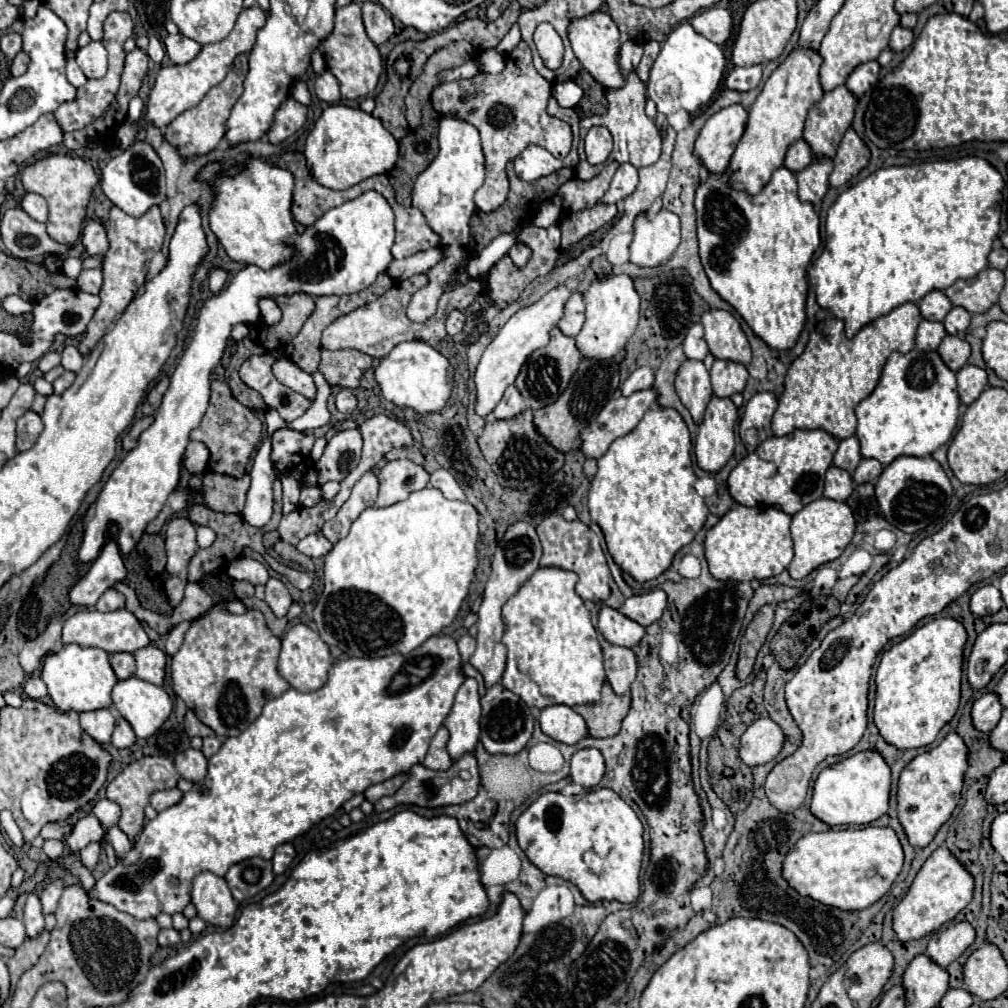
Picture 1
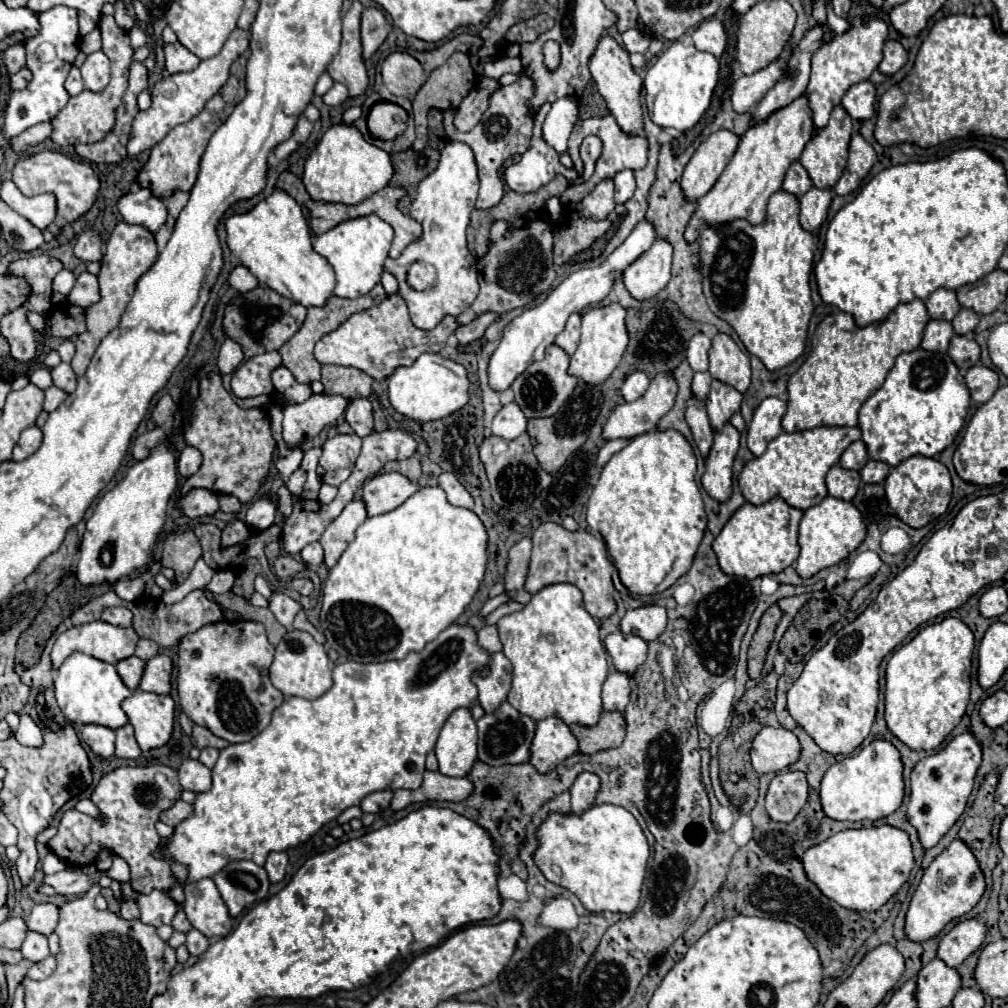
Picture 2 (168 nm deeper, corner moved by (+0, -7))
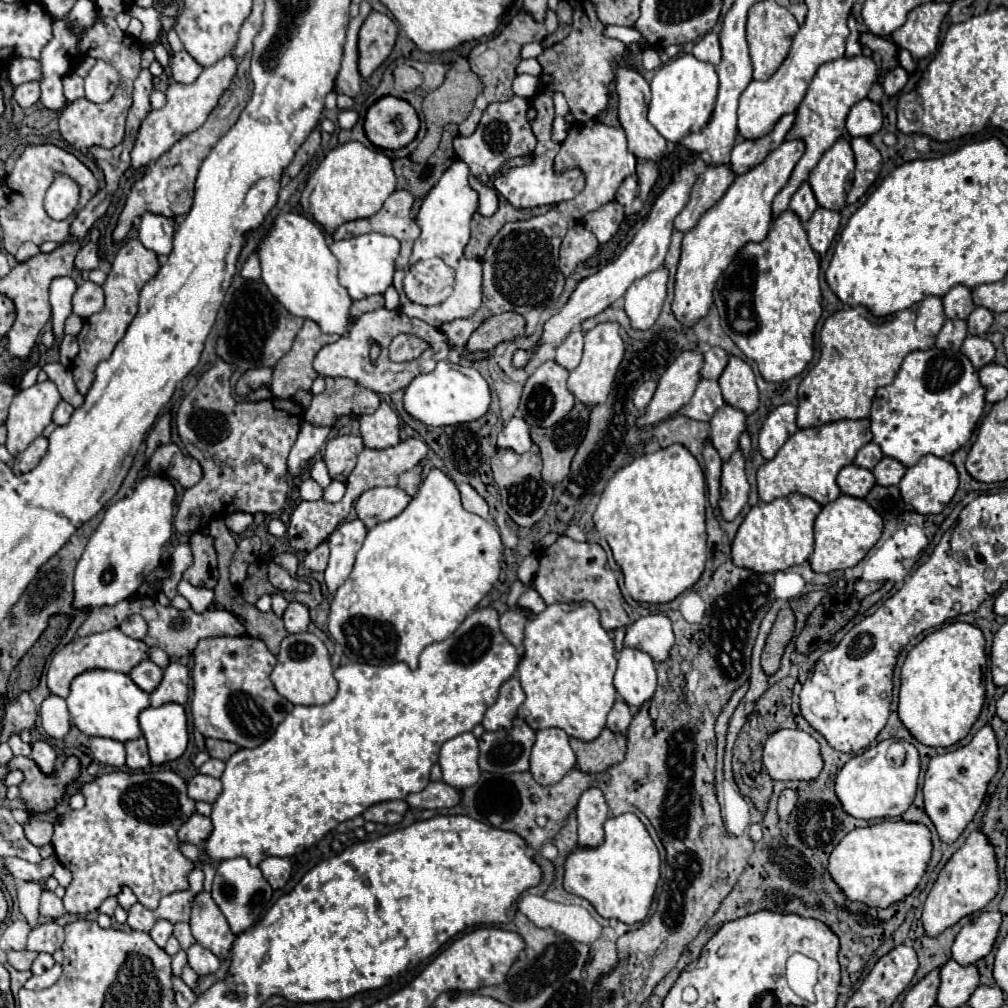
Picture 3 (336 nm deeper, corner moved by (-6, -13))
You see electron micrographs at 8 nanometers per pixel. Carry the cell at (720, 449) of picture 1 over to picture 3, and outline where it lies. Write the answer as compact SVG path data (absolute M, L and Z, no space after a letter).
M737 448L735 454L727 462L723 462L721 498L719 498L721 516L725 520L733 520L747 504L747 496L749 496L749 482L745 478L745 458L741 454L741 448Z

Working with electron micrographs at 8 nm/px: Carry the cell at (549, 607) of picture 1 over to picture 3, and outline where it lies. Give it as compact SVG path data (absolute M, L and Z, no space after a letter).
M555 602L547 606L525 626L523 654L517 666L525 702L517 716L533 730L557 726L579 740L595 740L617 698L613 686L617 660L613 654L613 640L599 624L599 612L591 602Z

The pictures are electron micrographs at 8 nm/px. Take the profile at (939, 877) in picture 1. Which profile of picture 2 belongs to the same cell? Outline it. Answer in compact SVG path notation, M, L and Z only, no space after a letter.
M955 838L949 848L945 848L923 872L921 884L917 886L905 920L905 932L909 940L929 940L937 936L947 922L967 914L983 896L985 892L985 876L979 868L979 862L971 848L961 840Z

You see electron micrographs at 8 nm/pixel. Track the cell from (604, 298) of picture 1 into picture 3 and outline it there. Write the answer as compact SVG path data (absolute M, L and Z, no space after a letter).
M603 322L603 324L597 324L595 328L591 328L589 332L585 332L585 352L583 352L581 364L569 376L567 388L573 392L573 396L577 400L581 400L587 406L605 402L611 392L617 368L625 354L625 346L623 346L623 338L621 338L619 330L621 330L621 326L617 322Z

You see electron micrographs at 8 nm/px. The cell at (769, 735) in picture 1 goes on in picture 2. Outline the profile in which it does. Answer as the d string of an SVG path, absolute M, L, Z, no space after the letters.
M763 728L751 748L751 762L759 774L779 772L797 762L801 746L797 736L787 728Z

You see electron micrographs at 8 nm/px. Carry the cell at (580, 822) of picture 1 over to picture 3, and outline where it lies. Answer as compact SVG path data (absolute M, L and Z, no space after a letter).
M635 814L607 818L603 828L605 840L601 846L577 846L569 852L563 864L563 888L589 900L601 918L617 918L625 924L637 924L647 916L657 888L661 868L657 846Z

